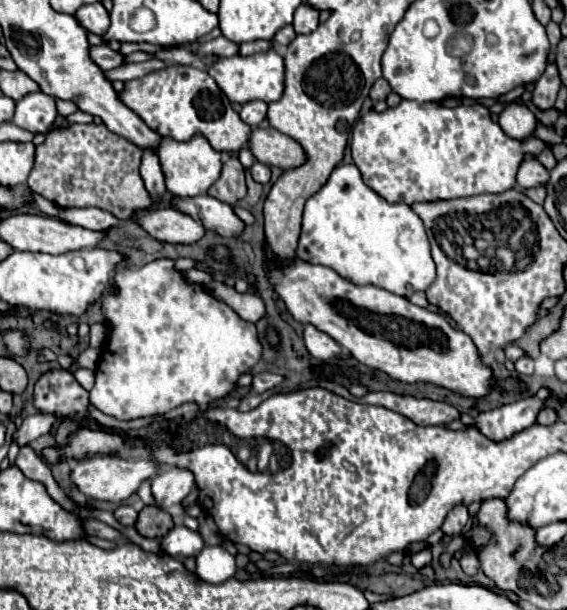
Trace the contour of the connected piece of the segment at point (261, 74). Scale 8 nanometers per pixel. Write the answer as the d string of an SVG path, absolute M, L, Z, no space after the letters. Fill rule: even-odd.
M264 51L264 53L254 53L248 57L234 55L234 57L222 57L214 61L208 67L208 73L214 77L218 87L226 93L226 97L232 103L248 103L248 101L278 101L284 91L284 59L274 51Z

